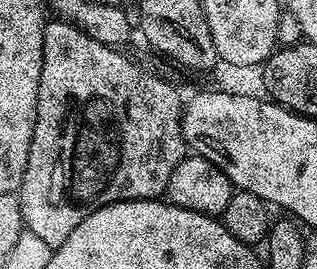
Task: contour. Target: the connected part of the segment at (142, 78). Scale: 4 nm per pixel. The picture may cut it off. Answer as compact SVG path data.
M58 17L52 18L48 22L43 34L41 81L37 89L37 121L33 129L33 141L29 145L29 161L25 169L25 177L21 181L17 194L21 201L24 228L37 233L37 237L41 237L41 241L45 241L45 245L49 245L53 249L60 247L65 241L65 237L69 237L69 233L73 233L73 229L77 229L77 225L81 225L81 221L85 221L85 217L89 217L89 213L93 213L105 205L134 199L158 199L166 196L169 177L173 177L173 169L177 169L177 165L181 165L181 161L188 154L189 148L181 133L184 96L179 96L178 89L169 80L142 71L133 60L122 55L123 53L122 50L105 45L101 41L93 41L93 37L89 37L89 33L85 33L75 23Z

